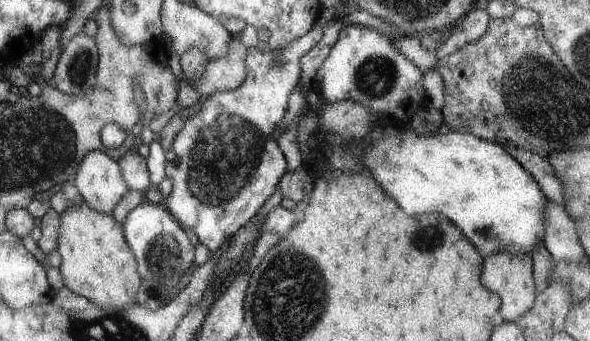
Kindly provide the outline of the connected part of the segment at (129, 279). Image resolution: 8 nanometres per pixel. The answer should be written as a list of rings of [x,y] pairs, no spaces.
[[[85,203],[70,208],[59,215],[59,230],[57,230],[57,248],[55,251],[60,256],[59,274],[65,288],[79,296],[83,296],[88,302],[101,308],[120,307],[123,309],[133,306],[135,292],[139,288],[142,279],[136,270],[135,260],[121,232],[121,223],[115,222],[111,213],[101,214],[89,208]]]

